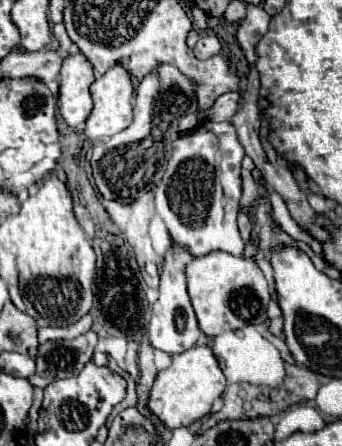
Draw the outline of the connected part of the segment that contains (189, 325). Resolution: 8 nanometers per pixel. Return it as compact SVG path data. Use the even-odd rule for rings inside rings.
M177 244L167 250L165 266L163 266L163 274L161 274L161 286L159 286L159 300L153 304L153 316L151 316L151 322L147 328L151 346L155 350L167 352L169 356L175 356L175 354L181 354L181 352L193 348L197 344L197 340L201 338L201 330L197 326L197 318L191 308L191 300L189 300L187 286L185 286L185 274L183 274L185 264L189 264L191 260L193 260L191 254Z

